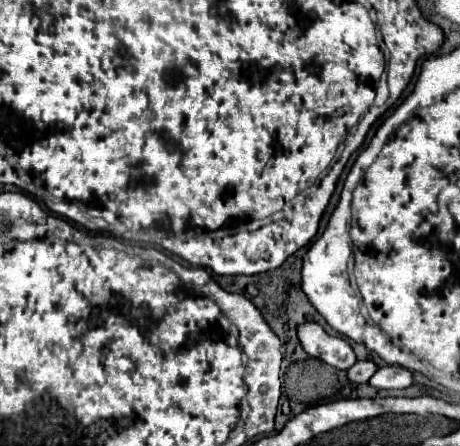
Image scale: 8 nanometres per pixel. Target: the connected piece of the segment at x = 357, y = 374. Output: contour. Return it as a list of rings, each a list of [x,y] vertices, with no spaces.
[[[358,360],[358,362],[348,370],[348,378],[350,378],[352,382],[362,384],[362,382],[368,382],[368,380],[376,374],[376,370],[378,370],[378,366],[376,366],[372,360]]]

